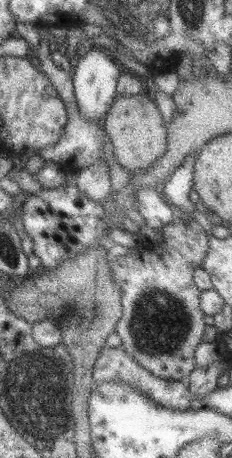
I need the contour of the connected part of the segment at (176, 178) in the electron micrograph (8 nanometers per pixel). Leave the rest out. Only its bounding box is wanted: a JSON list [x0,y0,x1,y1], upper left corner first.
[162,156,195,215]

